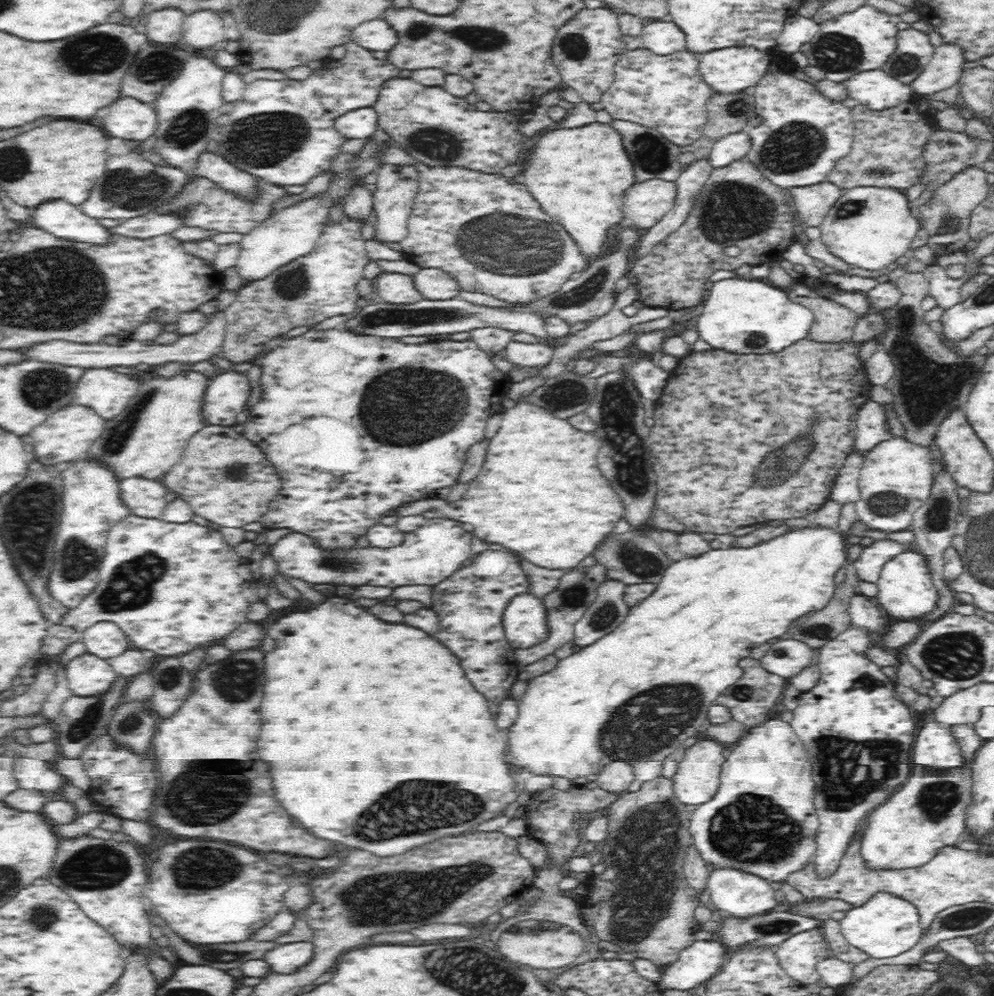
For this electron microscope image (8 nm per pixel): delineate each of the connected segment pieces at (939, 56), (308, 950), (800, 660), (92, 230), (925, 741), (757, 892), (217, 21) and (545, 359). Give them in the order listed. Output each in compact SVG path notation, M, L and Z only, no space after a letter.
M944 42L935 47L933 58L929 62L924 71L909 84L912 93L919 94L916 100L957 84L966 63L960 47L946 45Z
M311 942L282 944L278 948L266 952L266 962L272 966L272 972L290 974L290 972L296 972L312 960L313 949Z
M786 638L784 642L772 642L770 648L772 650L767 650L762 658L762 668L784 680L788 681L804 667L815 663L817 649L810 649L804 642Z
M64 200L44 202L32 210L30 219L34 220L34 226L58 238L74 242L106 245L114 235L98 219L84 214L79 207Z
M926 722L910 748L910 764L928 769L956 769L964 765L960 747L948 726Z
M713 870L708 878L712 909L716 907L724 918L732 917L746 921L747 918L770 914L776 906L775 891L771 884L756 876L749 876L738 870Z
M201 10L184 17L182 38L188 46L196 50L208 50L224 40L224 23L217 12Z
M511 340L502 355L505 360L514 362L518 367L528 366L528 368L541 369L551 363L554 351L554 346L541 342L526 344Z

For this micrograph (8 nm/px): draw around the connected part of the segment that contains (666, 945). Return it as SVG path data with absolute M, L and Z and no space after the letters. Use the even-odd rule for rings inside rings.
M662 774L654 780L643 783L640 790L637 792L628 790L618 795L620 798L617 798L616 802L613 802L605 811L605 815L608 818L607 837L604 839L600 859L605 866L605 871L602 872L602 874L596 872L596 874L594 873L591 876L588 880L590 885L588 888L590 888L590 890L584 898L585 900L579 901L579 905L584 906L584 908L582 908L582 916L584 916L584 912L586 912L584 926L592 926L592 928L594 928L594 934L598 935L600 941L612 942L612 944L620 946L622 952L632 952L632 954L636 954L638 962L650 960L654 966L663 968L672 964L684 948L688 948L688 946L692 946L692 944L696 942L695 932L696 929L700 929L699 923L695 919L695 910L701 905L696 890L686 882L686 879L680 878L680 870L664 870L664 868L672 868L672 866L684 866L686 848L692 844L688 838L684 838L684 836L690 836L690 832L688 832L688 818L690 817L690 813L686 810L686 805L682 804L678 798L674 796L671 779L665 778Z

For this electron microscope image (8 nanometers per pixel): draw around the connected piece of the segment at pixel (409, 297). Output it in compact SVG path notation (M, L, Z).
M380 273L374 278L374 291L384 302L412 304L422 300L422 294L414 287L413 276L402 273Z

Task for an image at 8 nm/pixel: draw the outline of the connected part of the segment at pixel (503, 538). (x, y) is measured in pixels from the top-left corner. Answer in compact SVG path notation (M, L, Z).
M520 399L514 409L506 409L502 414L502 426L490 440L486 462L480 474L469 483L469 488L461 499L446 502L431 496L403 504L387 515L414 516L421 515L426 510L436 510L440 517L461 522L470 528L477 542L498 544L540 568L568 571L576 568L590 552L594 552L598 542L608 532L612 532L614 524L624 516L620 496L616 496L610 482L596 468L598 450L600 440L594 434L580 432L566 420L554 417L544 408L529 404L527 399Z

